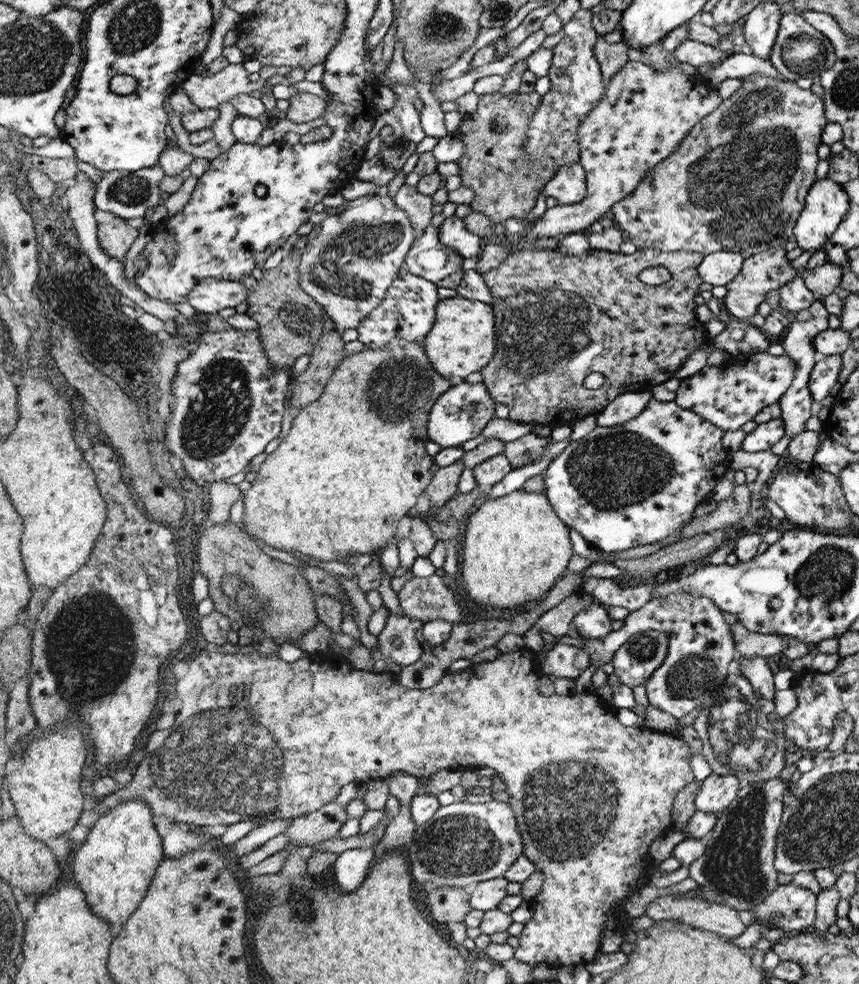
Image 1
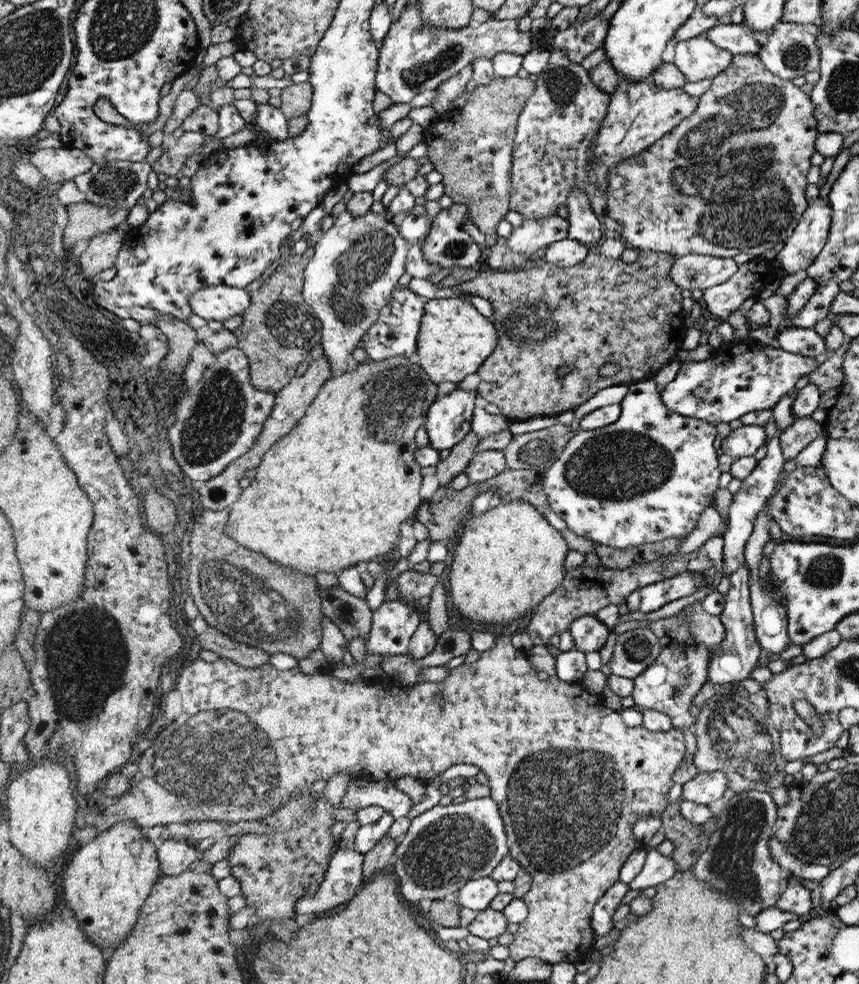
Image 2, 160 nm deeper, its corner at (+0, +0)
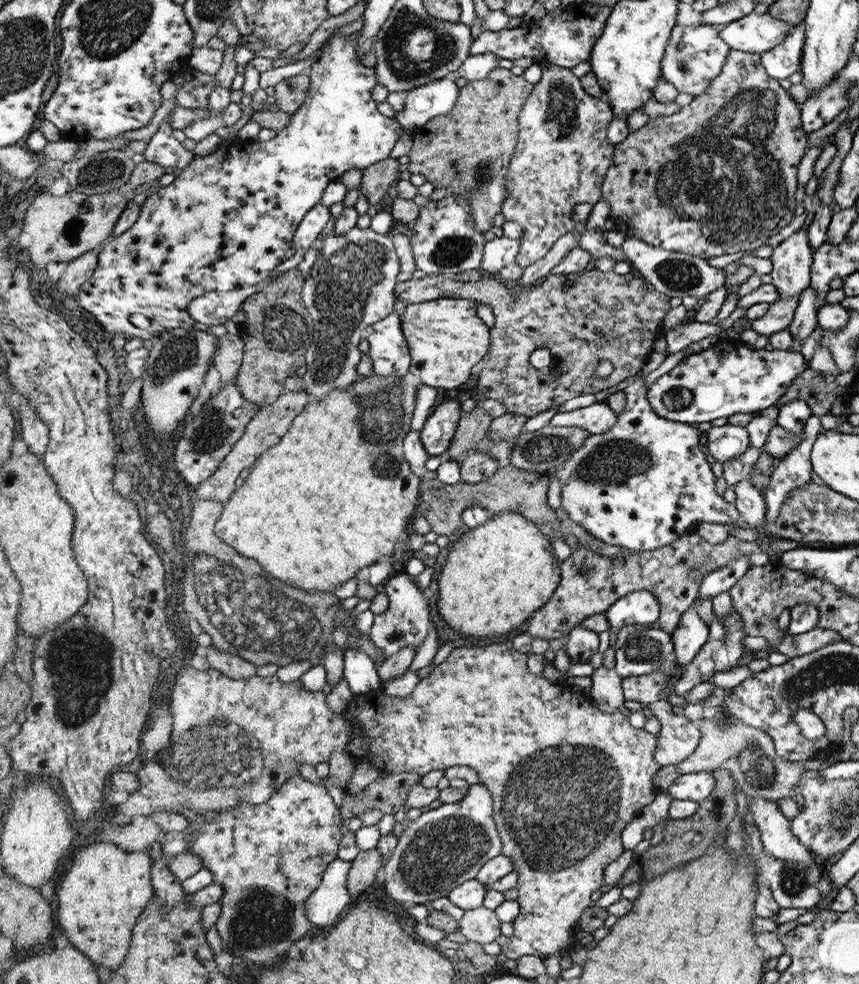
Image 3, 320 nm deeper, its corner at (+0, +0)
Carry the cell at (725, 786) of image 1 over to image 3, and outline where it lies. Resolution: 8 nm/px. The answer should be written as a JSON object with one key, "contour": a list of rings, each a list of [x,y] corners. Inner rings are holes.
{"contour":[[[701,771],[679,775],[669,786],[669,795],[676,800],[698,802],[710,796],[714,788],[715,776],[712,772]]]}

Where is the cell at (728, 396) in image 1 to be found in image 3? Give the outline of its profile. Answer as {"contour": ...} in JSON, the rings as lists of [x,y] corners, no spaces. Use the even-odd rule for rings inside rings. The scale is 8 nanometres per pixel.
{"contour":[[[731,341],[726,344],[718,344],[697,354],[685,357],[670,372],[660,376],[648,390],[648,399],[655,412],[668,420],[680,421],[682,424],[700,424],[711,422],[715,418],[732,416],[732,414],[758,413],[764,408],[776,404],[784,396],[787,388],[798,378],[801,372],[810,369],[810,363],[802,353],[798,351],[750,350],[742,341]]]}

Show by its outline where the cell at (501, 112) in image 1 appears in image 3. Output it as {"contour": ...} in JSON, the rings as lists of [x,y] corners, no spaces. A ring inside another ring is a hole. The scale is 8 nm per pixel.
{"contour":[[[496,67],[492,72],[487,74],[486,78],[482,80],[468,81],[468,84],[459,88],[459,100],[452,107],[450,112],[443,114],[442,116],[433,118],[428,121],[424,126],[411,129],[411,136],[413,138],[413,146],[409,152],[410,162],[405,166],[405,169],[409,170],[411,174],[422,174],[428,182],[431,182],[435,188],[446,188],[448,193],[459,194],[463,197],[466,196],[471,200],[472,212],[475,213],[476,225],[480,232],[486,233],[493,227],[493,220],[497,214],[501,214],[503,203],[507,198],[507,172],[509,171],[509,164],[511,163],[512,155],[515,154],[516,148],[518,148],[519,140],[519,116],[523,110],[523,104],[526,102],[528,95],[534,90],[534,85],[530,84],[522,75],[514,75],[510,69]]]}

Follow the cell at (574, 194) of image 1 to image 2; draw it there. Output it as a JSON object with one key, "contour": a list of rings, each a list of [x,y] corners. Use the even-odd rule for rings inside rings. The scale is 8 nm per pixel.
{"contour":[[[576,188],[572,191],[571,198],[567,200],[566,206],[569,208],[568,223],[570,223],[567,238],[595,249],[598,242],[604,238],[605,232],[602,219],[594,215],[587,194],[581,188]]]}

